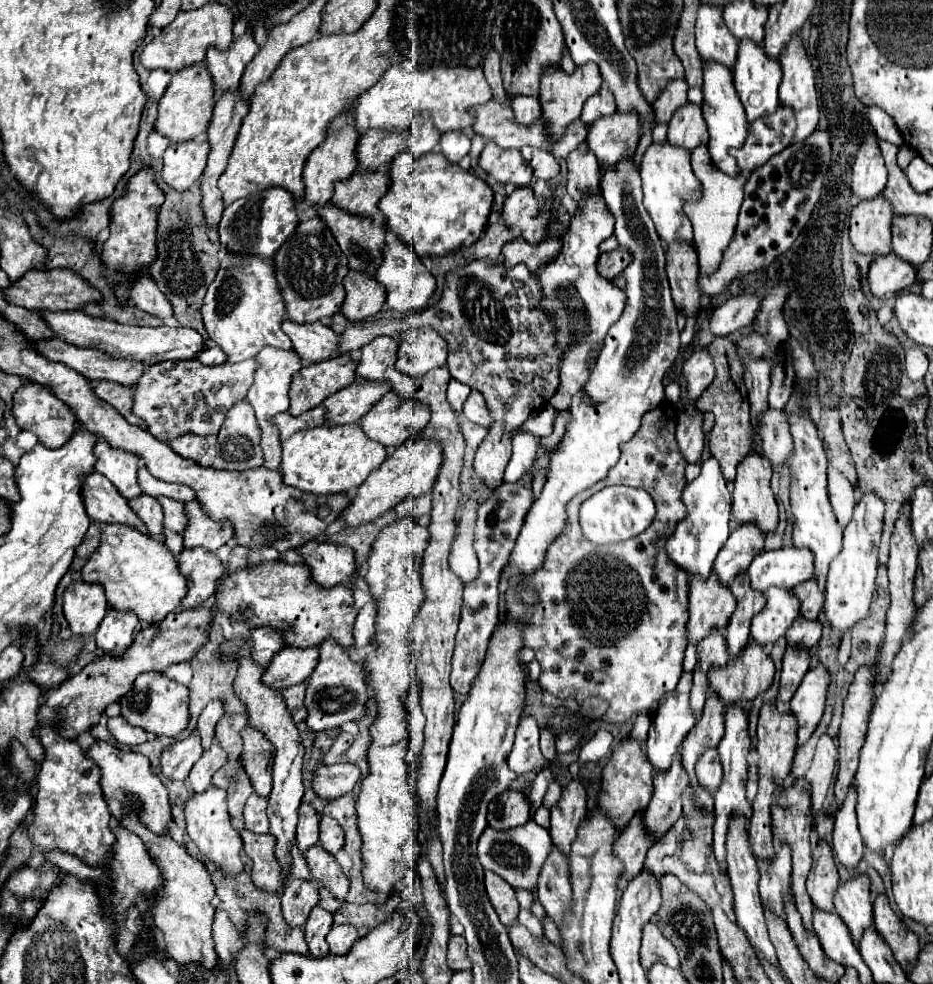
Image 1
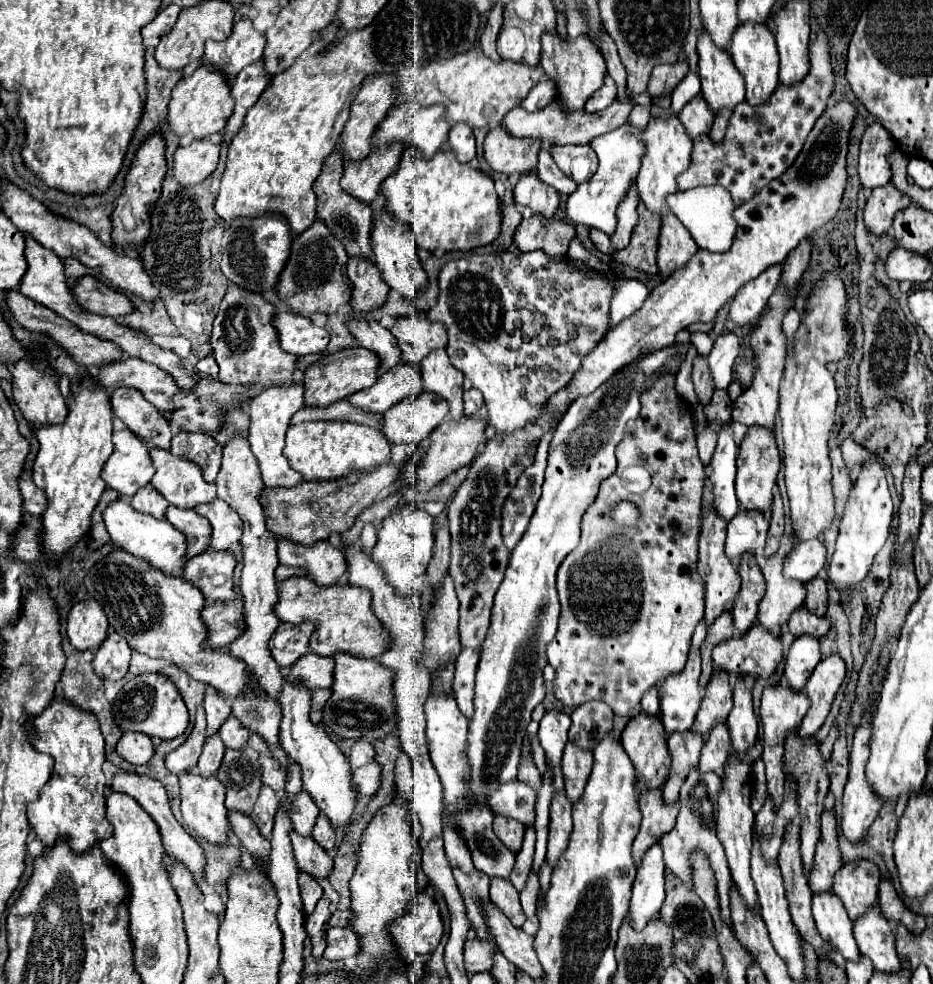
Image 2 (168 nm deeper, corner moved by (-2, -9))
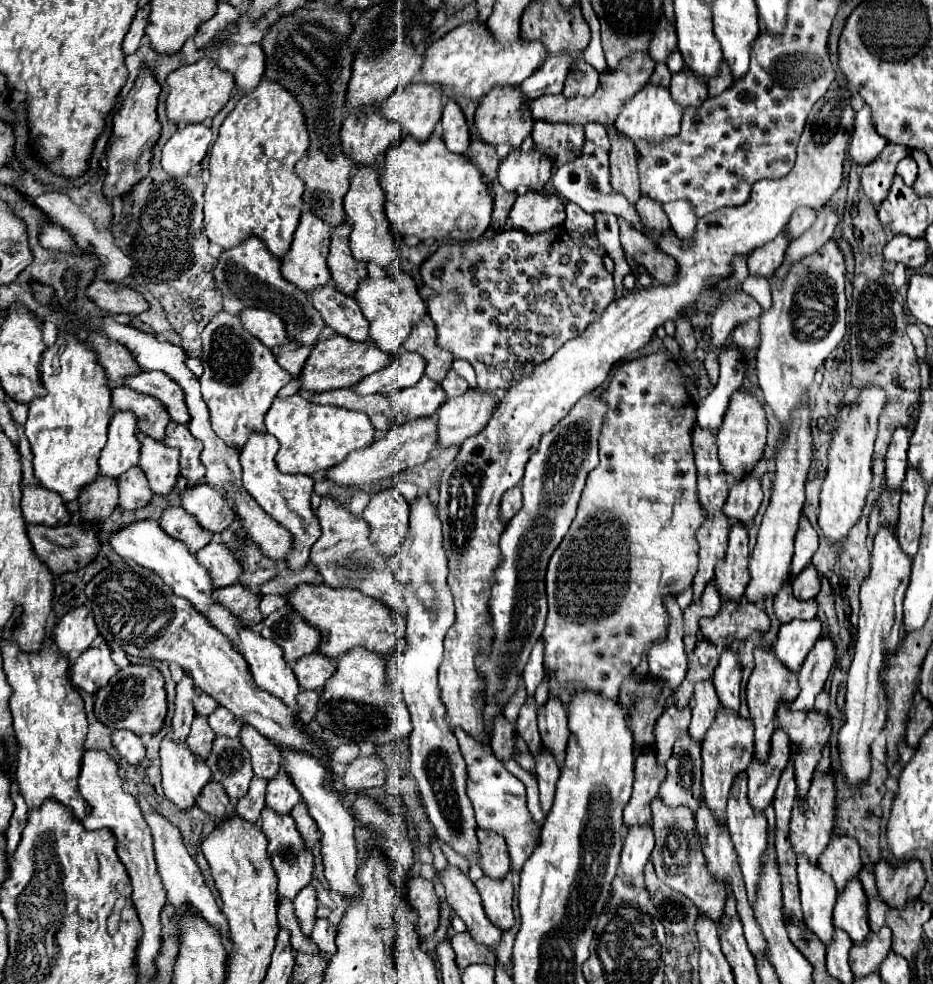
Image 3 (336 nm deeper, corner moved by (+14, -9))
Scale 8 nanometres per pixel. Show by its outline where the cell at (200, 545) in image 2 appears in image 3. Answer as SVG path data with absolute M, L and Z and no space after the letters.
M166 508L160 520L162 530L176 538L182 540L194 554L204 548L210 540L212 540L212 532L204 530L196 518L192 518L192 514L188 514L184 508Z

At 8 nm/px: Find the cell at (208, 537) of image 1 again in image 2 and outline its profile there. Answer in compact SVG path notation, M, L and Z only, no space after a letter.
M214 498L208 504L200 504L194 508L200 516L210 520L212 536L210 550L228 550L242 536L242 520L224 500Z

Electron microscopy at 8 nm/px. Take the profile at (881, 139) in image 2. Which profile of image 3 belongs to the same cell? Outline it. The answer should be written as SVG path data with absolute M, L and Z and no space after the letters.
M862 106L856 114L856 130L850 140L850 158L854 164L870 164L876 160L876 156L882 152L882 148L888 144L884 136L876 132L876 126L872 122L870 106Z

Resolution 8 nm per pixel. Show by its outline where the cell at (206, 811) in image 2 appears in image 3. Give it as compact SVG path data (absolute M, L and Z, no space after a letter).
M164 736L160 744L160 762L166 796L182 810L194 806L194 798L212 776L206 762L186 742L174 742L172 736Z

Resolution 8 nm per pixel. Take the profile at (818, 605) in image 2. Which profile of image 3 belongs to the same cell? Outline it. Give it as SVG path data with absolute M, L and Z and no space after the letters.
M810 564L806 566L800 576L796 576L792 580L792 588L794 588L794 596L800 600L812 600L816 598L816 594L820 592L820 576L816 572L816 568Z

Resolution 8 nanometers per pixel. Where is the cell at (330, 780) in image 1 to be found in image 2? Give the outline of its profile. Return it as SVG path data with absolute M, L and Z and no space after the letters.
M376 762L352 770L352 788L358 794L372 796L378 790L378 786L380 786L380 766Z

